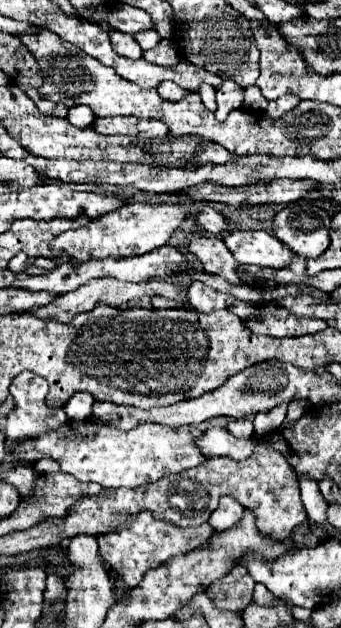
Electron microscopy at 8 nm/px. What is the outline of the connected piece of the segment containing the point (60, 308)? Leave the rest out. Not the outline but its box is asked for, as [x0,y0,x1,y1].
[26,279,186,323]

